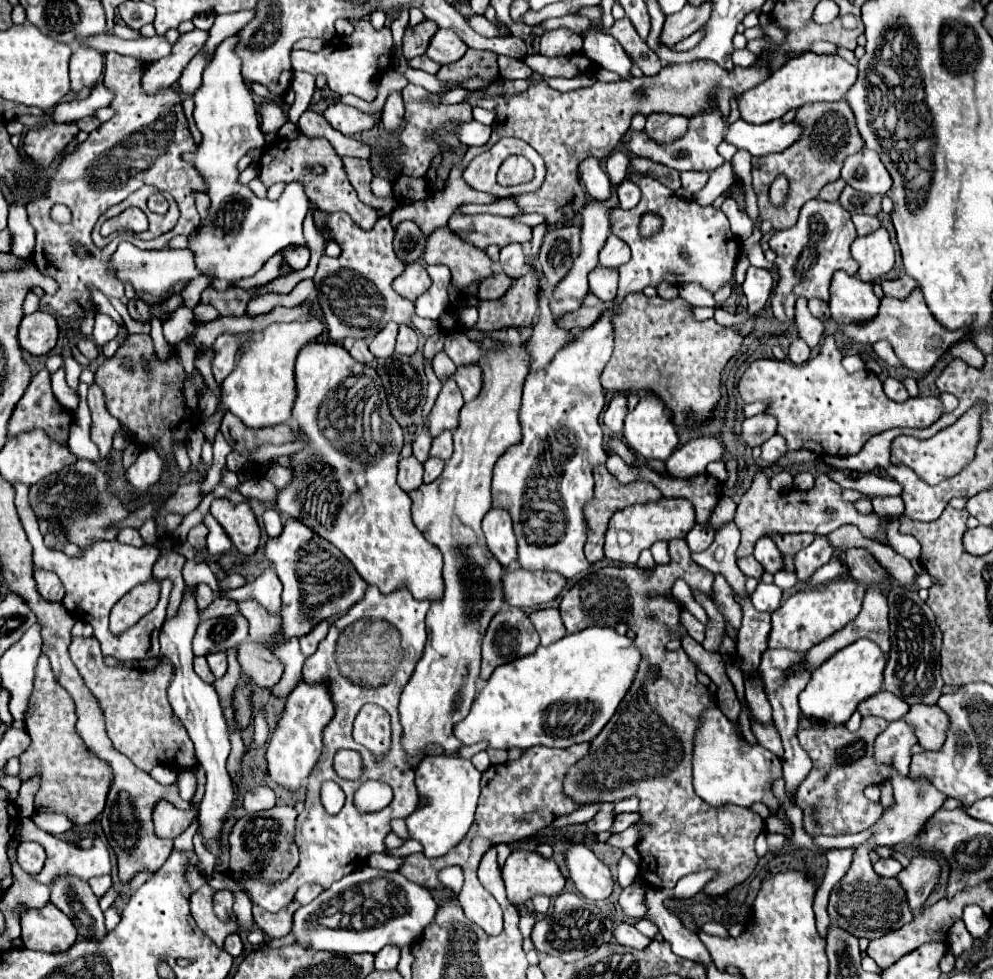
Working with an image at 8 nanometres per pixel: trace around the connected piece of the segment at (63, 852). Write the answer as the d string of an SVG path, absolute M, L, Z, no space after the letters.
M21 819L19 821L17 835L19 835L21 841L37 841L47 851L47 863L45 863L43 871L39 875L35 875L35 879L39 883L51 885L53 877L57 877L57 875L75 875L75 877L87 877L87 879L91 879L91 877L97 877L97 875L103 875L103 873L111 873L109 851L107 851L107 847L103 845L103 841L99 837L93 837L93 847L91 849L81 851L81 849L73 847L73 845L65 845L65 841L59 841L55 835L49 835L45 831L41 831L31 819Z

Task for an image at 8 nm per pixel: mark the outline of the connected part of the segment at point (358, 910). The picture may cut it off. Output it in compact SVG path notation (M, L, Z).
M363 867L347 877L333 883L329 889L325 889L317 899L313 899L309 905L301 907L295 913L293 923L293 935L297 937L297 943L313 945L317 951L333 951L333 953L377 953L385 945L411 945L419 941L425 927L433 921L437 913L437 903L429 889L409 881L401 873L389 873L373 867Z

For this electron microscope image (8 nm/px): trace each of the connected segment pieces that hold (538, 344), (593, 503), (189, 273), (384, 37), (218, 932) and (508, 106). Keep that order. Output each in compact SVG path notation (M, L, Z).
M541 286L538 295L539 319L535 323L531 339L527 341L527 349L529 349L531 359L533 359L531 361L531 371L543 369L561 347L569 345L577 339L575 333L571 333L567 329L561 329L553 323L547 287Z
M601 463L601 465L595 465L593 467L593 477L595 477L595 495L591 501L585 503L585 519L587 519L587 541L585 541L585 557L591 561L591 563L597 563L601 561L605 555L603 555L603 537L605 537L605 529L607 529L607 523L609 523L609 517L617 511L617 509L623 509L625 505L631 505L631 503L637 503L637 501L659 501L661 499L661 493L659 489L649 483L649 481L643 481L643 479L637 479L629 485L623 485L619 483L611 473L609 469Z
M123 241L117 249L117 253L111 259L111 269L123 279L123 281L133 281L135 293L153 293L157 297L169 293L169 289L177 281L191 281L201 275L201 271L195 265L195 255L189 249L161 249L161 251L141 251L135 245Z
M367 17L361 21L355 21L355 31L349 37L335 35L331 41L325 43L325 47L317 53L313 51L293 51L291 53L291 65L295 71L305 71L311 75L323 75L327 79L327 85L333 93L353 93L365 101L375 101L377 91L373 83L381 77L383 69L379 67L379 57L389 55L393 57L393 37L391 29L375 29Z
M207 883L199 891L195 891L191 897L191 913L193 913L193 919L199 925L199 929L205 931L219 949L223 949L225 937L231 933L237 933L239 925L237 925L235 913L229 913L227 921L221 921L215 915L213 895L215 895L215 889L209 887Z
M763 53L753 67L735 67L733 73L725 73L725 69L713 65L711 61L693 61L689 65L667 65L655 77L621 79L615 83L595 81L591 87L581 87L567 93L549 87L547 81L539 81L517 95L483 95L471 99L469 93L465 101L489 111L497 111L497 123L493 125L493 135L487 143L489 147L501 137L517 137L529 143L545 159L545 185L537 193L521 195L517 199L527 213L541 213L549 223L557 223L561 221L563 213L567 215L567 221L573 219L573 215L585 205L585 191L578 176L579 163L585 157L607 157L627 133L635 113L649 115L653 111L667 111L685 113L691 117L709 105L707 95L713 93L713 85L717 85L717 105L721 105L721 113L727 119L729 99L739 97L743 91L759 85L767 77L767 53Z

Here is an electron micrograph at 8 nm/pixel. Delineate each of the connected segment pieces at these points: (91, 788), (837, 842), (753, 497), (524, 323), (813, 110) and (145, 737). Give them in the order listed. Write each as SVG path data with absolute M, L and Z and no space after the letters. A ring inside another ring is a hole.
M41 655L35 669L33 693L25 711L25 729L31 737L31 745L19 757L21 771L17 777L21 781L35 777L35 773L41 777L39 791L35 793L37 813L67 813L77 825L87 825L103 813L105 799L113 783L113 771L88 751L83 739L75 733L75 723L75 701L61 685L57 685L49 657Z
M893 773L889 777L891 785L893 785L893 805L881 815L881 819L869 827L867 831L861 831L861 833L855 833L855 835L839 835L839 837L825 837L825 835L819 835L813 839L813 843L823 849L823 851L829 851L829 849L855 849L859 847L861 843L869 843L873 841L875 847L899 847L899 845L911 845L915 843L917 835L925 829L927 821L933 817L933 813L937 813L943 803L945 803L945 795L937 789L933 789L933 783L925 777L911 777L911 775L899 775L899 773Z
M757 473L751 489L741 497L741 501L737 503L737 511L735 511L735 523L741 531L741 545L737 549L737 557L747 557L753 553L753 547L759 539L771 535L771 533L817 533L817 535L825 535L835 531L841 525L855 525L859 527L859 531L869 537L869 539L877 539L883 545L889 545L885 539L885 531L881 527L881 517L873 515L861 515L857 513L857 509L853 507L853 503L845 501L841 497L843 489L831 481L827 475L819 475L815 479L813 489L809 491L801 491L797 487L785 489L785 491L775 491L769 487L769 481L765 479L763 473Z
M529 271L519 277L511 289L495 301L483 301L479 305L477 329L493 333L505 327L529 327L537 313L537 285L539 275Z
M845 101L837 103L809 103L797 109L797 121L805 125L805 137L797 145L781 153L769 153L763 157L753 157L753 189L759 197L759 221L771 221L775 231L789 229L797 223L801 207L815 199L823 185L835 181L839 177L843 159L851 153L861 151L863 141L853 125L853 113ZM785 175L789 181L789 193L783 205L771 205L769 201L769 187L775 177Z
M73 637L69 653L87 689L93 693L101 711L105 713L107 735L113 747L129 757L137 769L151 773L155 765L169 765L175 771L189 771L199 765L185 727L175 723L173 711L169 709L167 687L173 677L173 665L169 665L169 661L163 659L151 671L123 665L107 667L95 637Z

